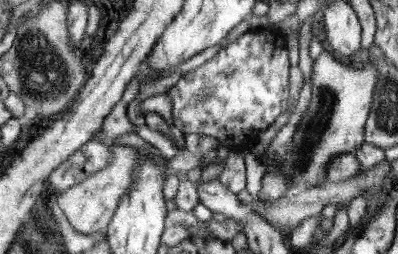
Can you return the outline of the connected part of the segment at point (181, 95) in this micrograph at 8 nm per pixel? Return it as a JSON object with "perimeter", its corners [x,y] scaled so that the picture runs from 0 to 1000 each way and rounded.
{"perimeter":[[[681,110],[611,130],[505,260],[465,283],[440,335],[417,358],[415,370],[430,394],[435,484],[465,531],[530,531],[550,555],[550,571],[560,563],[578,594],[611,594],[721,429],[726,272],[731,264],[714,134]]]}

